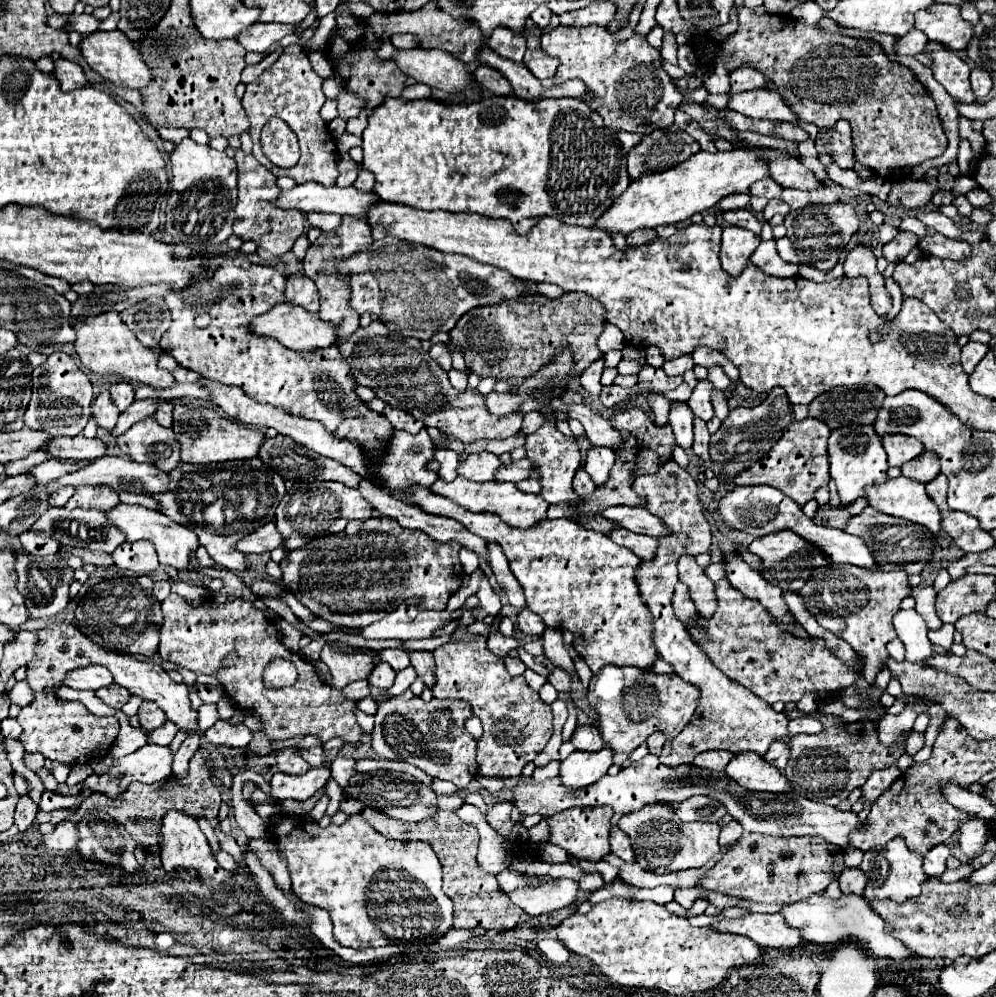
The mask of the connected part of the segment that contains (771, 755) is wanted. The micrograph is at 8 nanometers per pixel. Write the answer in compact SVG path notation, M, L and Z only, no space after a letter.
M778 739L778 741L774 741L772 745L770 745L770 749L768 749L768 753L762 757L766 763L770 763L770 765L774 765L776 769L780 769L780 771L784 771L784 767L786 767L786 763L788 763L788 757L790 757L790 749L788 749L788 745L786 745L786 741L782 741L782 739Z

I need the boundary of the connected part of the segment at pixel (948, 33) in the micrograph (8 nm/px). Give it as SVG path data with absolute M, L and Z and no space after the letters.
M932 3L928 9L916 13L916 29L924 31L928 39L940 41L952 51L960 51L974 35L974 25L960 17L956 5Z

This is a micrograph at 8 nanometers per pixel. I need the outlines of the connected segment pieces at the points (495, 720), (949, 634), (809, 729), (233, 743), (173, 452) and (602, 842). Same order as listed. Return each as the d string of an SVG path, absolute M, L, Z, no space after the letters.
M464 625L464 627L458 627L458 629L452 633L452 639L434 651L434 659L436 659L436 683L432 685L434 697L438 697L438 699L462 699L462 701L466 701L466 703L472 707L472 713L478 715L480 721L482 721L484 733L482 733L482 737L478 739L478 765L480 765L480 775L486 775L486 777L520 777L524 765L530 763L530 761L534 761L536 755L546 747L546 743L548 743L550 737L552 737L552 711L550 711L550 705L546 705L546 703L540 699L540 695L528 687L528 683L526 683L524 677L512 677L512 675L506 671L506 667L504 667L504 659L502 659L502 657L496 657L494 653L488 651L488 647L486 647L486 637L470 633L466 625Z
M942 625L936 631L928 631L928 639L932 645L950 649L954 642L954 625Z
M802 717L802 719L794 719L788 723L788 731L792 735L798 733L820 733L822 731L822 723L816 723L812 717Z
M216 721L208 731L204 731L204 741L228 747L248 747L252 731L244 725L234 725L232 721Z
M152 417L134 423L124 435L118 435L118 447L132 461L150 463L150 465L158 467L164 473L172 471L180 463L180 443L176 443L174 431L172 429L166 429L166 427L160 427Z
M576 807L568 809L564 813L548 817L550 825L550 837L548 843L562 847L570 857L574 859L586 859L586 861L600 861L604 855L610 853L608 835L610 835L610 819L614 811L612 807Z

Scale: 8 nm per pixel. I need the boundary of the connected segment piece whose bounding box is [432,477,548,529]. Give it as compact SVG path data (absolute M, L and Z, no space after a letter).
M456 477L452 483L446 483L446 481L438 479L432 485L432 491L442 495L442 497L452 499L454 503L466 507L468 511L474 511L474 513L496 513L504 523L510 523L510 527L518 527L518 529L528 529L528 527L534 527L536 523L548 519L546 517L548 503L544 503L542 495L524 493L514 483L494 483L494 481L472 483L472 481L464 479L464 477Z

